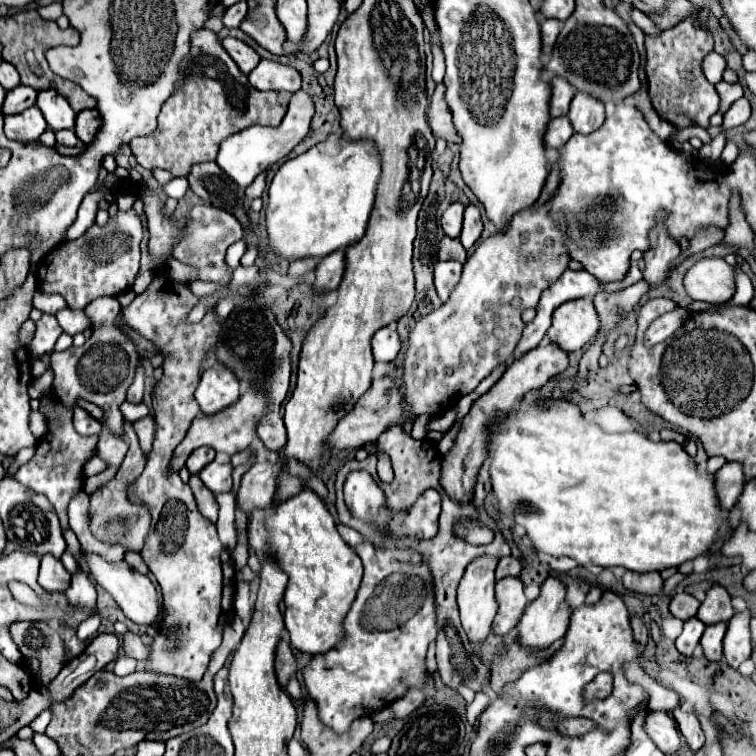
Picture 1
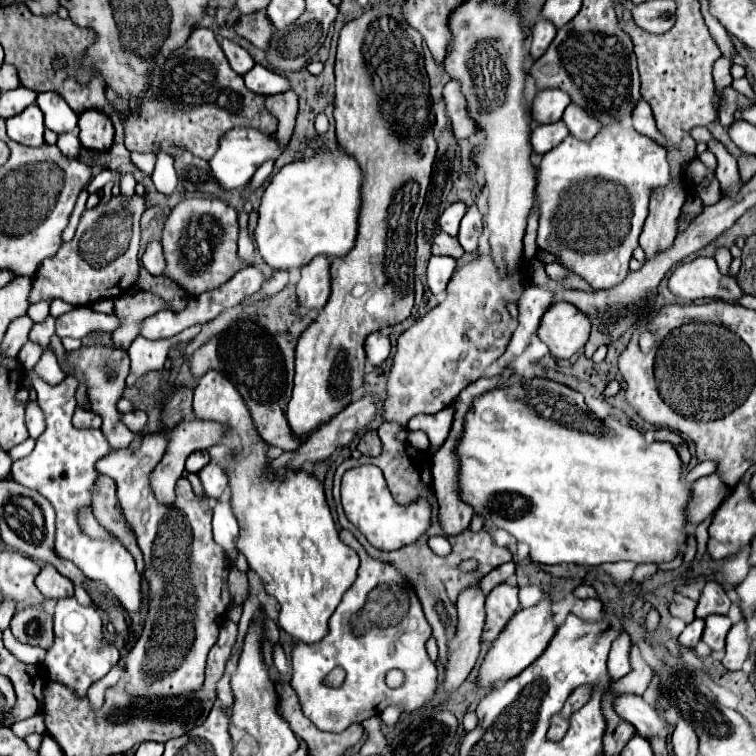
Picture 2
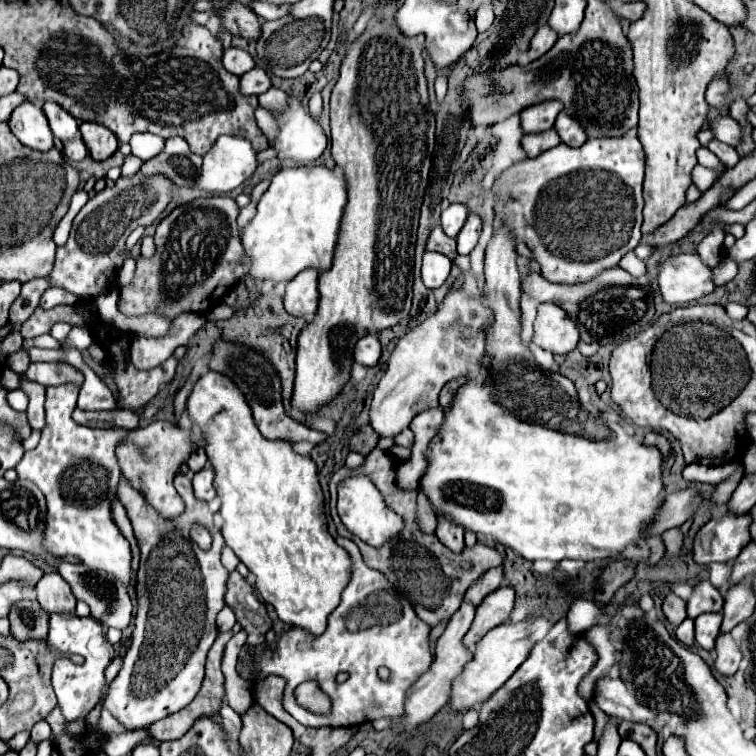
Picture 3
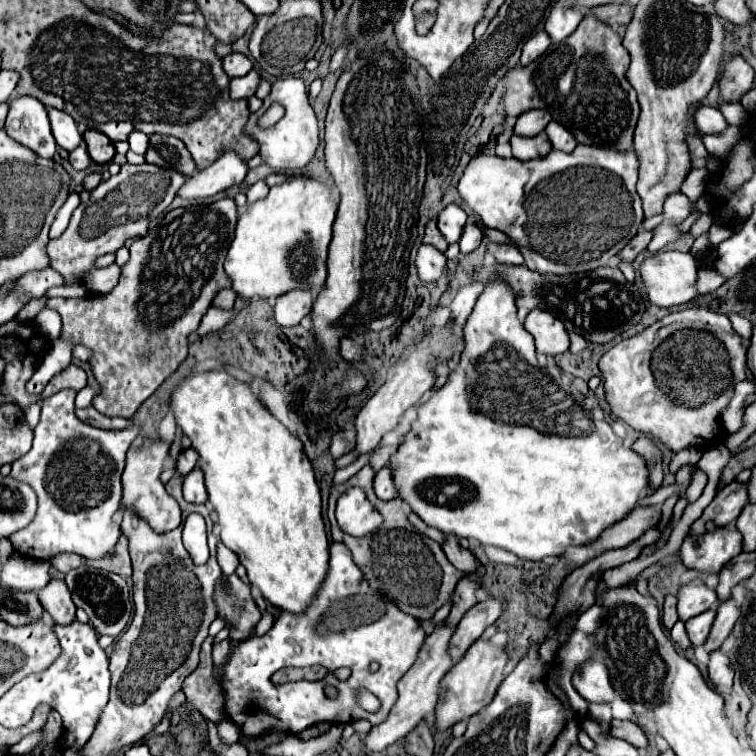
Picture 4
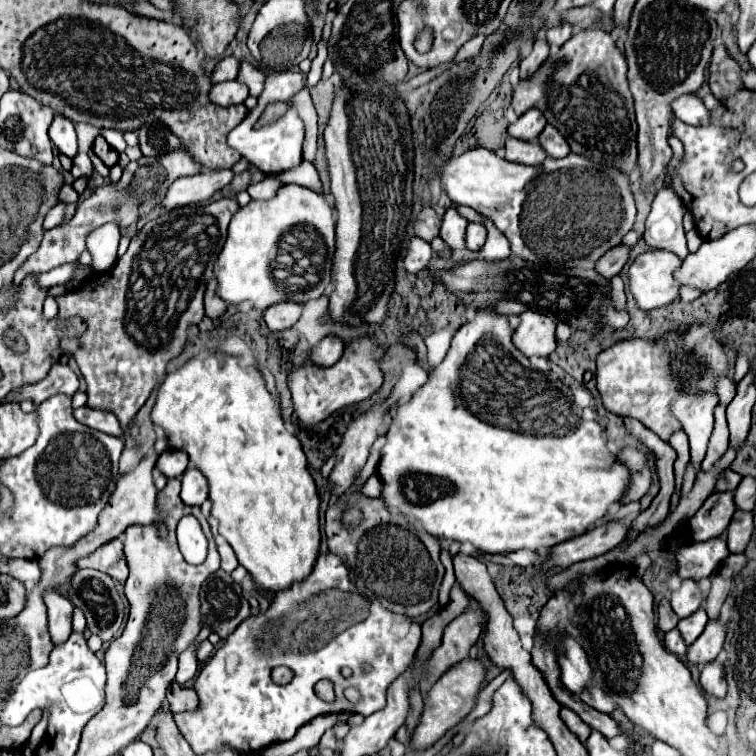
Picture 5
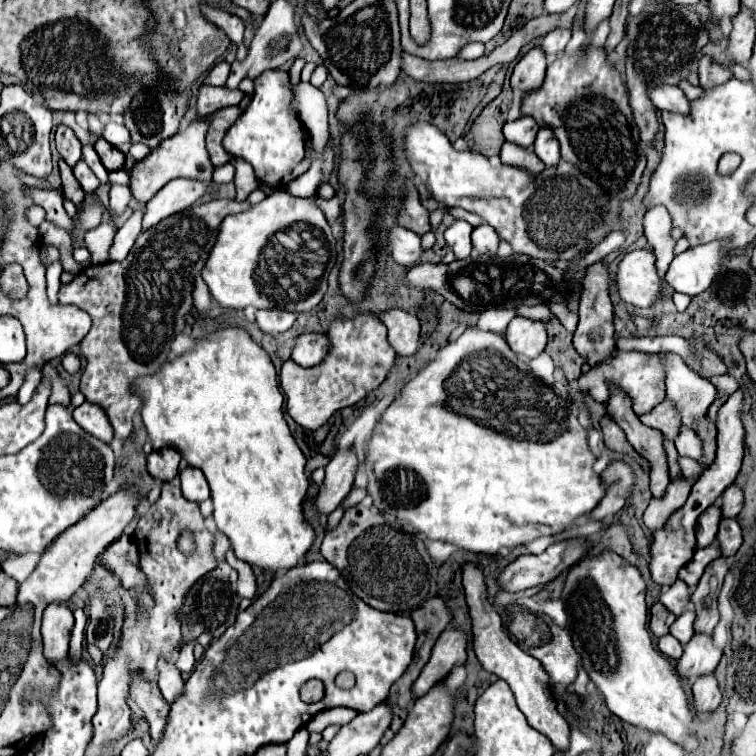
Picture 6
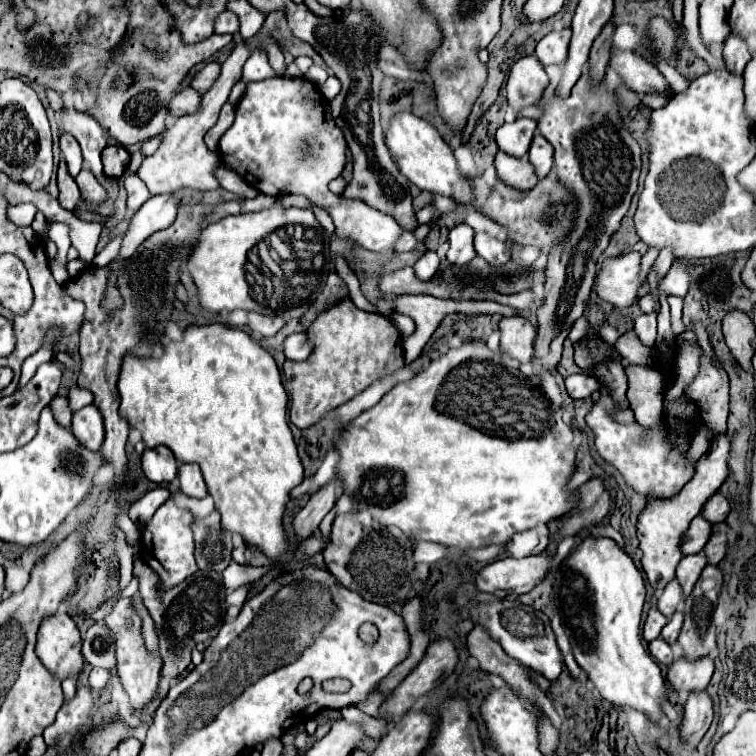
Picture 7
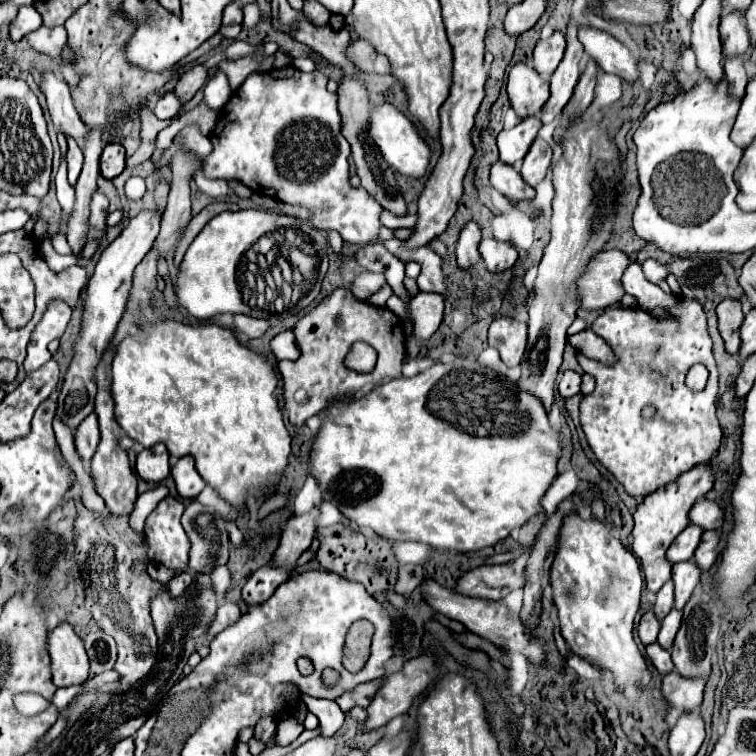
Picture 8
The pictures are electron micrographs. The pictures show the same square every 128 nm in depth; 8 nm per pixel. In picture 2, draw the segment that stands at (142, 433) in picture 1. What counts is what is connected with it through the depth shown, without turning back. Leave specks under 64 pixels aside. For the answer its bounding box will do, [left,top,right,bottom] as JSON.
[121,410,146,434]

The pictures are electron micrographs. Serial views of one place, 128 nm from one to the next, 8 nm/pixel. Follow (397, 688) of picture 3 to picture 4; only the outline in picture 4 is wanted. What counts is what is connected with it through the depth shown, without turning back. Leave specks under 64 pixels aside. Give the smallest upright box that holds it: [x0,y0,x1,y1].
[218,542,426,738]

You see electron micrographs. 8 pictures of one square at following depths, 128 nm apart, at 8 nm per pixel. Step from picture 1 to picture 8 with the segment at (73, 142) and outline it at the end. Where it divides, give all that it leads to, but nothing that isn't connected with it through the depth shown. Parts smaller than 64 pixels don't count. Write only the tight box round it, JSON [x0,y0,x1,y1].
[90,190,108,230]

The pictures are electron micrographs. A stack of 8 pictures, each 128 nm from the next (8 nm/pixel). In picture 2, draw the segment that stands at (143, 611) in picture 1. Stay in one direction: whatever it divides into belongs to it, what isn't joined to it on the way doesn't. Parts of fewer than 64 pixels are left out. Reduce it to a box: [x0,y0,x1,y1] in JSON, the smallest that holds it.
[12,372,142,612]

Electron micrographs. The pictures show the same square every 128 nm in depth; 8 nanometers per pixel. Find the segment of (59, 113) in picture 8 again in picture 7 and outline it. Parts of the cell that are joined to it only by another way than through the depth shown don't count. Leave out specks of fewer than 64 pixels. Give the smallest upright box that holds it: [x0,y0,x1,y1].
[58,106,108,176]

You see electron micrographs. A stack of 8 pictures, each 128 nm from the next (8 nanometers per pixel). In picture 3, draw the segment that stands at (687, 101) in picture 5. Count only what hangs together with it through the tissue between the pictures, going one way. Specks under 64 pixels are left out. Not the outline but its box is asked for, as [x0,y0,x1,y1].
[708,114,742,146]

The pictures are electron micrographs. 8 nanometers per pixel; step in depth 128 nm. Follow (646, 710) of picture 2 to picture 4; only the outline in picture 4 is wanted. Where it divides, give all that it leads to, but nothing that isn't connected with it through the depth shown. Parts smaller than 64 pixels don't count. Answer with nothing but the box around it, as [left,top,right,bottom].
[572,660,616,702]

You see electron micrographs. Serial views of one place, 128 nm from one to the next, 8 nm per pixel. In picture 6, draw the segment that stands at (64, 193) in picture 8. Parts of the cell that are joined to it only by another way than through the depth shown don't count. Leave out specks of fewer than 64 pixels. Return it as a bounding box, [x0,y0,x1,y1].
[46,260,62,304]

